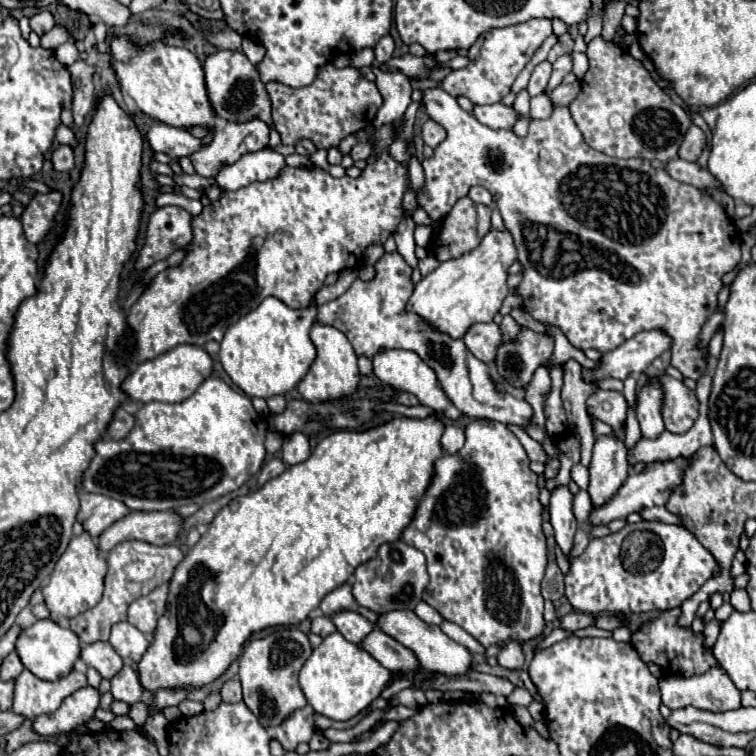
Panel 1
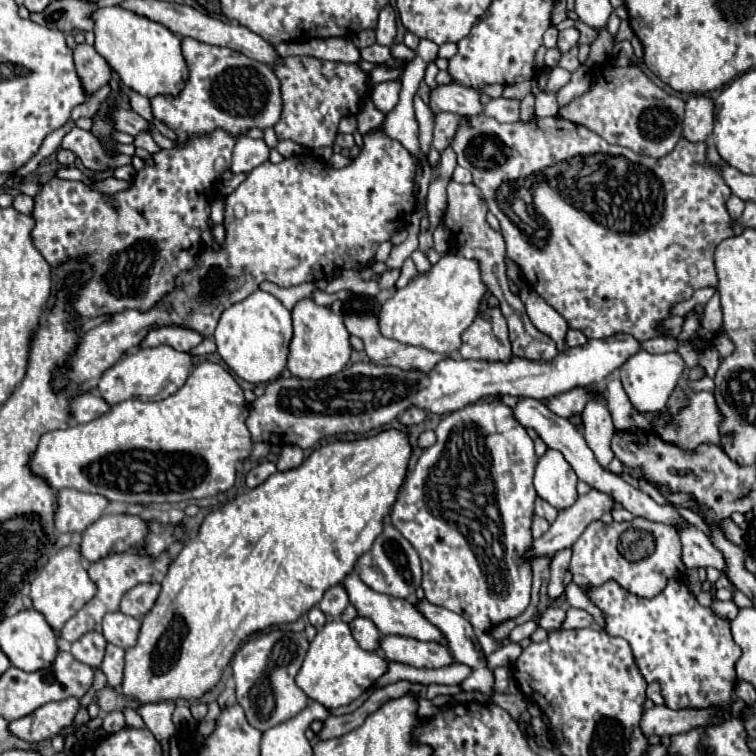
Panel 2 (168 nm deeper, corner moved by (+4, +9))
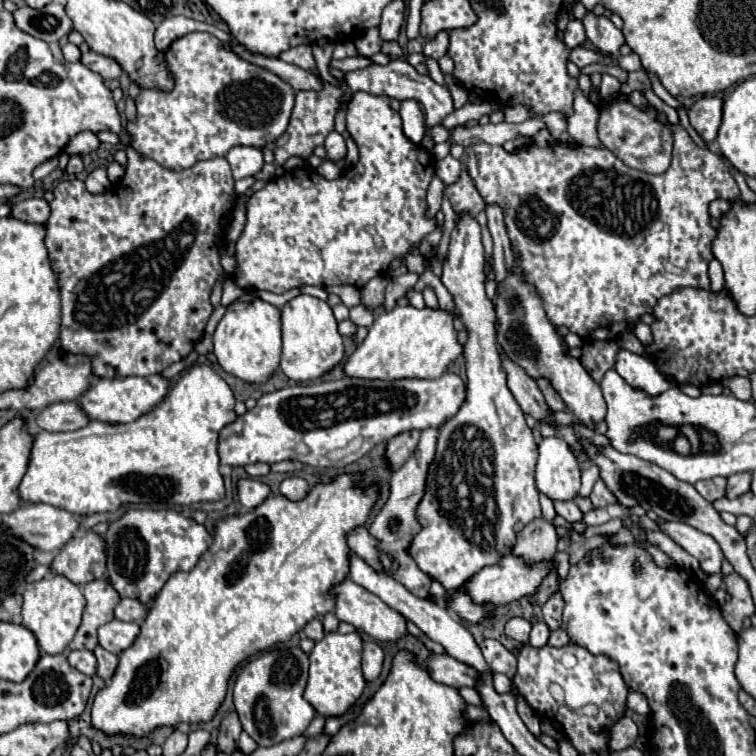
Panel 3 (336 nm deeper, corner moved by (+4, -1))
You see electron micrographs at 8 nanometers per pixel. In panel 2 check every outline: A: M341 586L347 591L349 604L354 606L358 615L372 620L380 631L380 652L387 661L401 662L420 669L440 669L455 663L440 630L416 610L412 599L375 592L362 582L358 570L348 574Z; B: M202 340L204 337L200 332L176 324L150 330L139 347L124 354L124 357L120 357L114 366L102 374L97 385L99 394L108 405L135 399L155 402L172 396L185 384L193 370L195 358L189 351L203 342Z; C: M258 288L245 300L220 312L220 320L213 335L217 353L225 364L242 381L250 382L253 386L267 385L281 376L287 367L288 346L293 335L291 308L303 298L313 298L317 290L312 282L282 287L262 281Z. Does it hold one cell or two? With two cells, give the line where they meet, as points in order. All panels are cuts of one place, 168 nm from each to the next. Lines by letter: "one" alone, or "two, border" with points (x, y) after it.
A: two, border (382, 636), (402, 634), (422, 641), (437, 641), (445, 645)
B: two, border (138, 347), (153, 347), (164, 344), (188, 353)
C: two, border (258, 289), (268, 291), (290, 310)

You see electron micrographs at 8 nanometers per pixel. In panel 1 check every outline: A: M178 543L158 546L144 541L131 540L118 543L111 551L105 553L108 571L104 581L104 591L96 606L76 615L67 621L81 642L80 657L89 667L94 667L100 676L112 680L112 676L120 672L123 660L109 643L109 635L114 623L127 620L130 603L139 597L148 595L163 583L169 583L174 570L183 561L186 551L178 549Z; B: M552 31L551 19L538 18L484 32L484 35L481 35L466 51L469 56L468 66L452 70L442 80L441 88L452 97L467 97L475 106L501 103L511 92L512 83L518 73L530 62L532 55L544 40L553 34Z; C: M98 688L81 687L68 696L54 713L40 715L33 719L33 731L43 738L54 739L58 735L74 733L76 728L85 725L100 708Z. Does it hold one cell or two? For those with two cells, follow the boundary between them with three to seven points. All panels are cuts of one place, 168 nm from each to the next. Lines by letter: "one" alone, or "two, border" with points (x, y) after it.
A: two, border (108, 640), (96, 640), (81, 644)
B: one
C: one

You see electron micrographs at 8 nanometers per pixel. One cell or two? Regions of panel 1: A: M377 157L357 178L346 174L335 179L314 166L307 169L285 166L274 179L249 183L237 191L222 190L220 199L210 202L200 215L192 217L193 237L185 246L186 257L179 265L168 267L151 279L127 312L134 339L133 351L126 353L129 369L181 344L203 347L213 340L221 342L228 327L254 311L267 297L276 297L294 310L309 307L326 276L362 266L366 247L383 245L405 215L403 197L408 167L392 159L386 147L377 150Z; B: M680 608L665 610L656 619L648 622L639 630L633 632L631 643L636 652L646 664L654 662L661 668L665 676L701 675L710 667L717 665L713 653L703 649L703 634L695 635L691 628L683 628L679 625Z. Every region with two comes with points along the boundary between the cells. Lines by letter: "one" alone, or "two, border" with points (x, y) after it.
A: one
B: one

